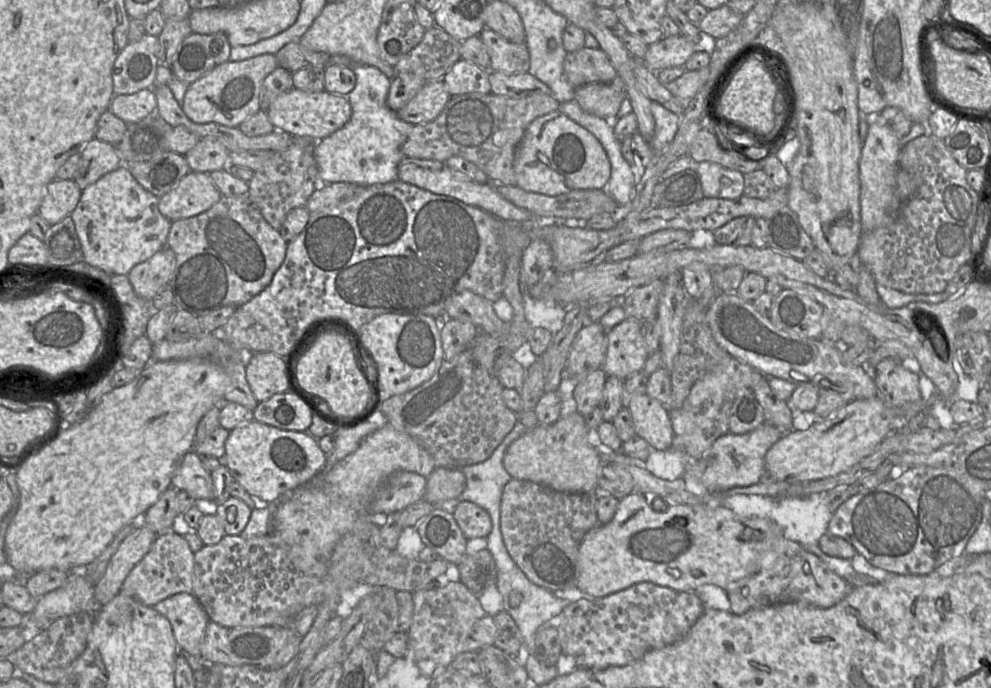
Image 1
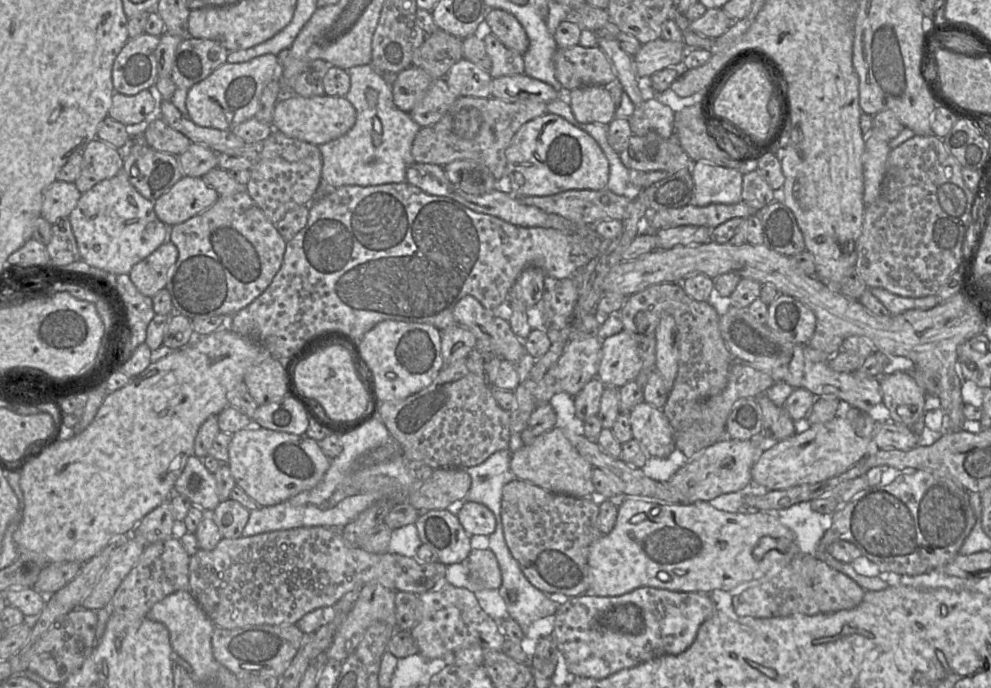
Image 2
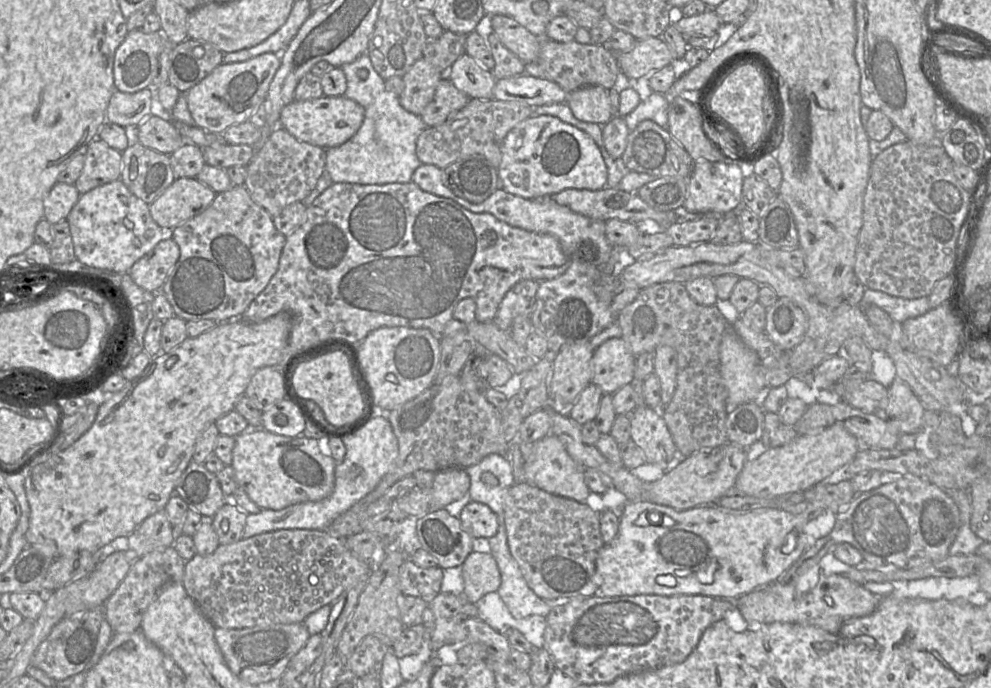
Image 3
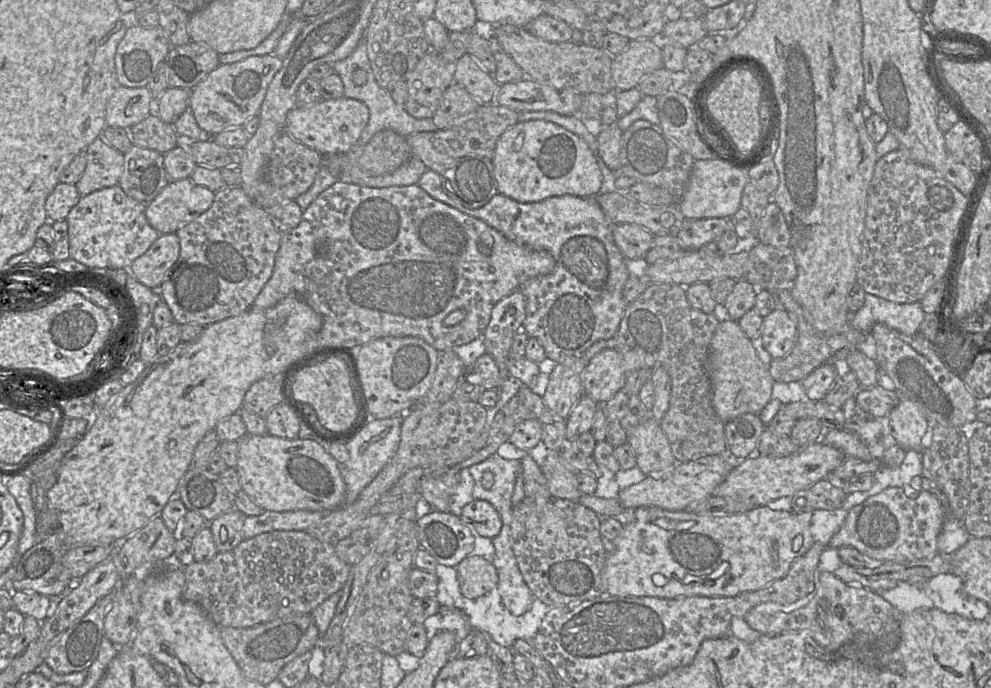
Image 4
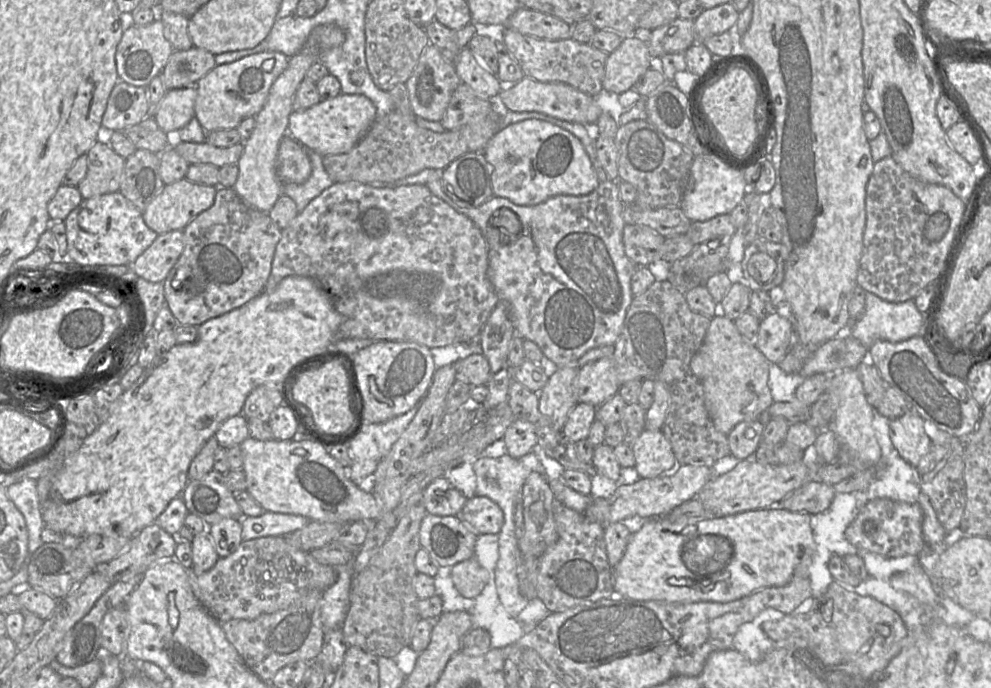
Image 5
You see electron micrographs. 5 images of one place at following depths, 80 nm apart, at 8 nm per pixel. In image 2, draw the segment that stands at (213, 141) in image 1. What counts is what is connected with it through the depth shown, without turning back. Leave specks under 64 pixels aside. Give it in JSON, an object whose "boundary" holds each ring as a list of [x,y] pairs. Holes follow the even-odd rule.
{"boundary":[[[197,143],[177,156],[184,176],[203,177],[211,169],[218,167],[218,153]]]}

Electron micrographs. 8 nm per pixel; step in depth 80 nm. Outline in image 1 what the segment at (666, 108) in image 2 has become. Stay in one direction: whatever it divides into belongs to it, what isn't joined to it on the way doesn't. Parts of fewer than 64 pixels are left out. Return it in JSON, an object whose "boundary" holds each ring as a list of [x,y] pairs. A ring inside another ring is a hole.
{"boundary":[[[656,101],[651,102],[651,111],[655,119],[655,130],[650,146],[654,152],[661,152],[672,143],[680,125],[680,117]]]}

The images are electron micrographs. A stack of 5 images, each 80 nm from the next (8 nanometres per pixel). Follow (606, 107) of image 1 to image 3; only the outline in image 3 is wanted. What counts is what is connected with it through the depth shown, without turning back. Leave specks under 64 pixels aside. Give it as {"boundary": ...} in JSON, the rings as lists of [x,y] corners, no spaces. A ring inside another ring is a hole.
{"boundary":[[[586,86],[568,92],[567,102],[576,119],[603,127],[612,118],[608,90],[601,86]]]}

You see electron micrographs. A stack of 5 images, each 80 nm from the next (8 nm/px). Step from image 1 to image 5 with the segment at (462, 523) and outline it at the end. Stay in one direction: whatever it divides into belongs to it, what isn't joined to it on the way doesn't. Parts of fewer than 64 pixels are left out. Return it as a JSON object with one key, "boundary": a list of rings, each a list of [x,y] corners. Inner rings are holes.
{"boundary":[[[483,496],[469,499],[460,517],[476,535],[499,534],[504,524],[502,509],[493,500]]]}

